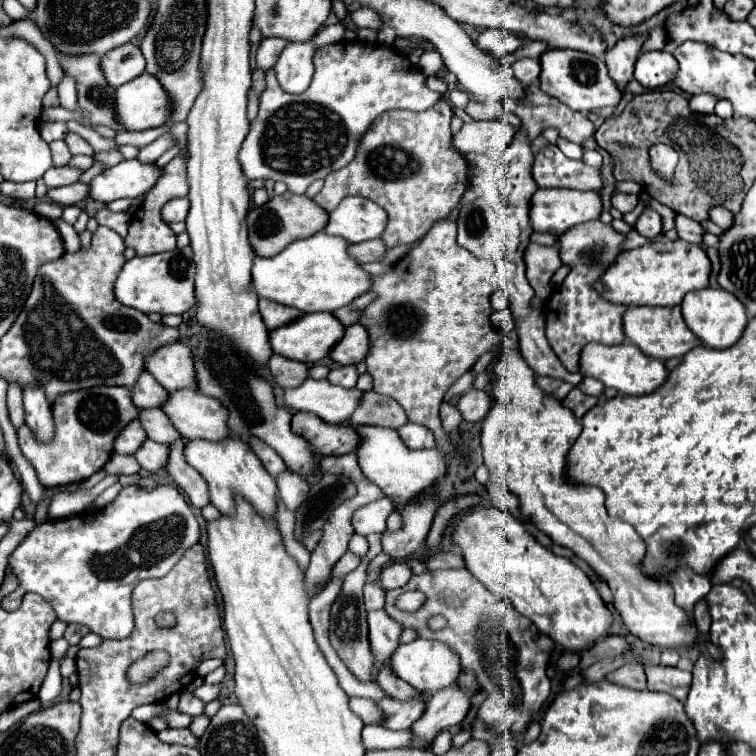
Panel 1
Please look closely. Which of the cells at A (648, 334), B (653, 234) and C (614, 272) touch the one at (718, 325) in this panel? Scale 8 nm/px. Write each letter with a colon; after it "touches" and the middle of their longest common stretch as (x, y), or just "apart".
A: touches (688, 326)
B: apart
C: touches (689, 293)

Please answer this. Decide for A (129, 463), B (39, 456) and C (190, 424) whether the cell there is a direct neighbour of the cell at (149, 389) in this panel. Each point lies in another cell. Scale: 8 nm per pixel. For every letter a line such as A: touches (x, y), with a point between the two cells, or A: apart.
A: apart
B: touches (132, 401)
C: touches (165, 402)

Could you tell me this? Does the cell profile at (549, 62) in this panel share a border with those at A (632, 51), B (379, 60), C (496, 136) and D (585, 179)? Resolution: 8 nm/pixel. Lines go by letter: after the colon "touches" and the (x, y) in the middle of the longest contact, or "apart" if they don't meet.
A: touches (610, 76)
B: apart
C: apart
D: apart

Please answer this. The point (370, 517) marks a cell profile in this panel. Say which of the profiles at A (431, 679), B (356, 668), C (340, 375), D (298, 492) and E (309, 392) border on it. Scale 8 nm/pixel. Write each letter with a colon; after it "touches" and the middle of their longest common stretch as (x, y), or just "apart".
A: apart
B: touches (374, 533)
C: apart
D: apart
E: apart

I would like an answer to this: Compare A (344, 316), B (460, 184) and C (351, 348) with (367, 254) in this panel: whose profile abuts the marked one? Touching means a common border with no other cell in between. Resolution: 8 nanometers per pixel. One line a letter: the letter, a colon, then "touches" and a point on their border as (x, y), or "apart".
A: apart
B: touches (384, 243)
C: apart

